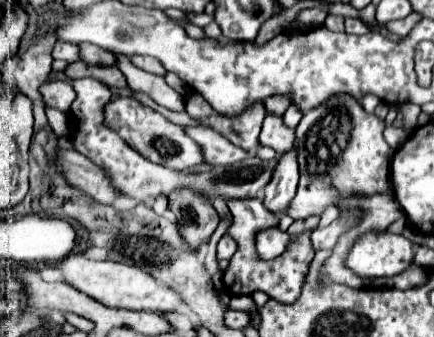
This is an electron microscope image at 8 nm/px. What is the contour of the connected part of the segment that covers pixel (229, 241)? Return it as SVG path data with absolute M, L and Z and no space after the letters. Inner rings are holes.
M227 234L217 244L217 260L229 260L237 252L237 242Z

